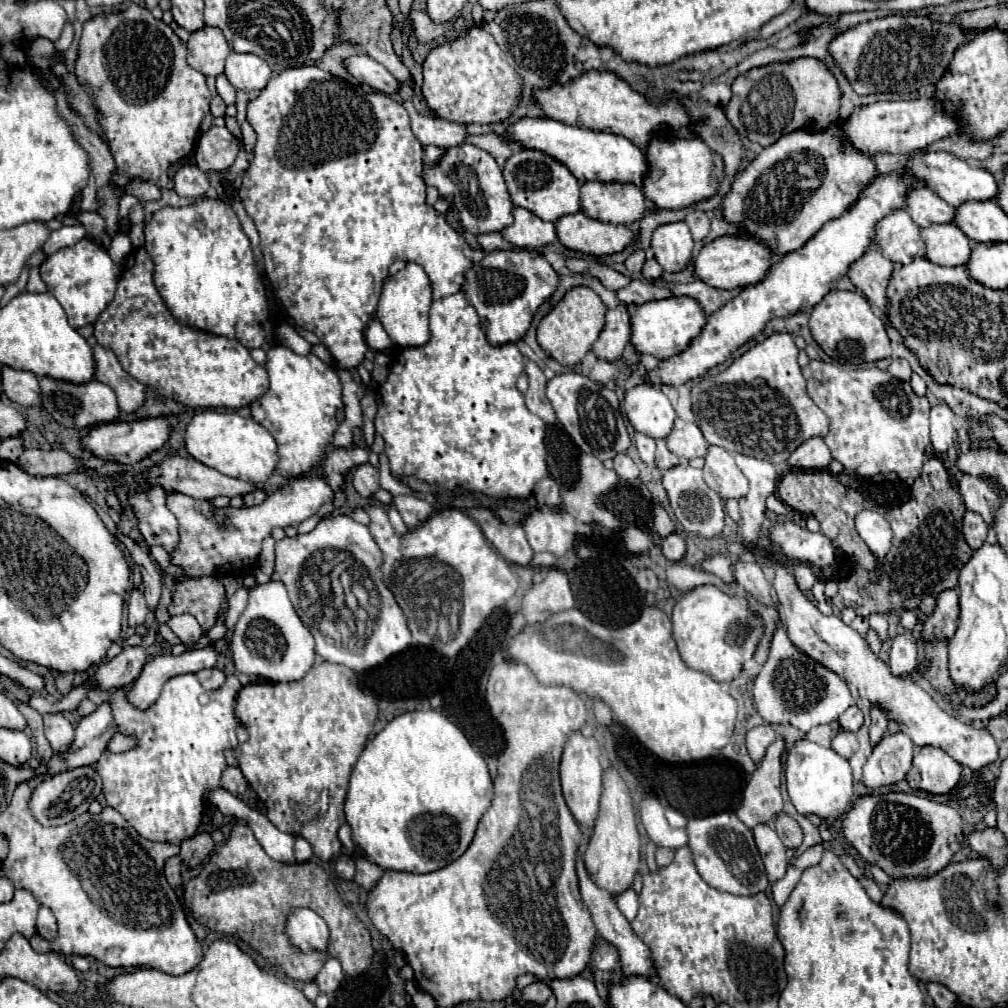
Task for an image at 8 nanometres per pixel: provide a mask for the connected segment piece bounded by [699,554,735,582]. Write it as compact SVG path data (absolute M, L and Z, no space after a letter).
M715 554L715 556L709 556L705 560L699 562L701 570L707 570L707 572L713 572L717 574L723 582L733 582L733 572L729 568L729 558L727 556L721 556L721 554Z

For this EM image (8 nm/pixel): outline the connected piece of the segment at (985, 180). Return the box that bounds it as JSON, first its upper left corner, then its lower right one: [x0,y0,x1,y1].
[905,152,997,206]

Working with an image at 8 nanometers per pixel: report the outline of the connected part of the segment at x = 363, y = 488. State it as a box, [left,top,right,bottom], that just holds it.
[351,462,380,498]

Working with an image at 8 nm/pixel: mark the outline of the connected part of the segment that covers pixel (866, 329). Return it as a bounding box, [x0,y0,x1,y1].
[809,290,891,364]

